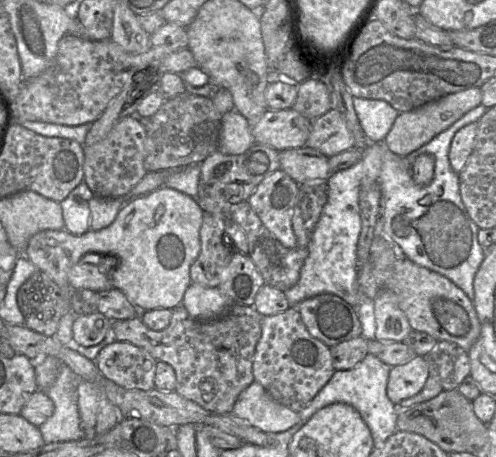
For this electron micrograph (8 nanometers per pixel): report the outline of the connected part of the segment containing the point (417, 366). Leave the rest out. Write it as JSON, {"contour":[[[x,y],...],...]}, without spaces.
{"contour":[[[414,356],[410,361],[393,366],[387,383],[387,396],[398,405],[402,400],[418,394],[429,377],[429,367],[423,356]]]}

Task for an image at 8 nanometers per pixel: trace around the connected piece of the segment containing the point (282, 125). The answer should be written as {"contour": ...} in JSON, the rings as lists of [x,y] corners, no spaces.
{"contour":[[[292,108],[281,110],[267,109],[260,118],[251,122],[251,133],[255,143],[264,144],[282,151],[305,146],[310,135],[311,126],[311,120]]]}

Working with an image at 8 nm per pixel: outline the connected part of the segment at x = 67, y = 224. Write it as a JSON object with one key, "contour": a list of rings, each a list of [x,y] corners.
{"contour":[[[82,181],[70,194],[60,203],[64,229],[74,235],[81,235],[90,228],[89,201],[95,195],[87,184]]]}

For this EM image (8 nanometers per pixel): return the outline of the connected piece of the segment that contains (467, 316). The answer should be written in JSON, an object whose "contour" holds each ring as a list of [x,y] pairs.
{"contour":[[[407,257],[397,258],[387,269],[375,269],[369,260],[357,271],[360,291],[370,299],[374,299],[378,291],[384,287],[391,289],[398,297],[398,306],[405,313],[413,330],[425,332],[438,341],[453,342],[468,351],[480,334],[480,323],[473,302],[452,281],[445,276],[419,266]]]}

